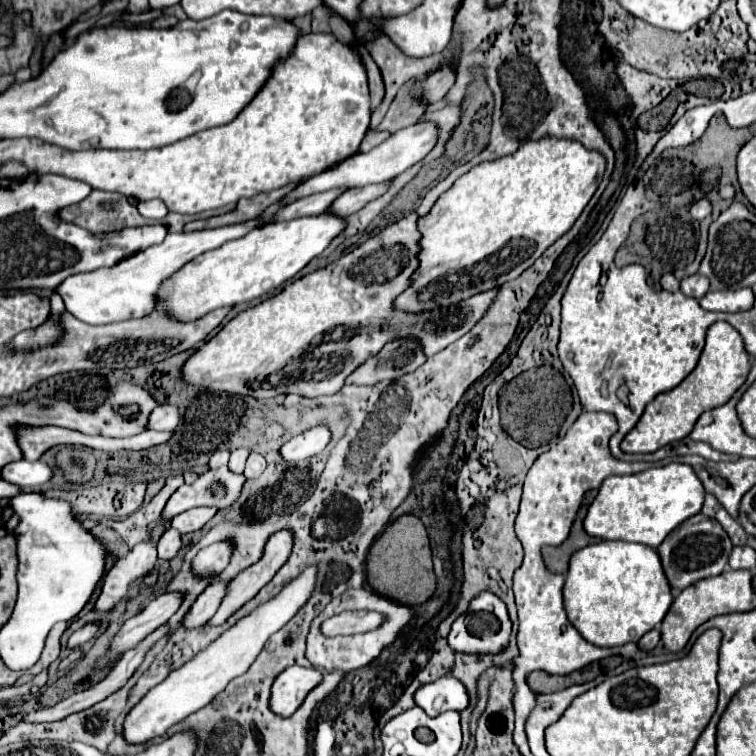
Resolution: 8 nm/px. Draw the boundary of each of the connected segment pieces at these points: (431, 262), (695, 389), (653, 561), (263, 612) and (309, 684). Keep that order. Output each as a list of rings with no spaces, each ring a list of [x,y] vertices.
[[[545,138],[545,140],[539,140],[539,142],[523,142],[519,146],[517,152],[505,156],[505,158],[499,158],[499,160],[493,160],[493,162],[483,162],[475,168],[471,168],[467,174],[463,174],[461,178],[455,180],[455,184],[443,192],[437,202],[431,206],[431,210],[425,214],[425,216],[419,216],[417,218],[417,230],[421,232],[421,238],[419,238],[419,254],[417,254],[417,260],[419,260],[419,266],[417,270],[413,272],[411,276],[411,284],[405,292],[401,292],[401,296],[395,298],[393,302],[393,308],[401,310],[401,312],[413,312],[413,314],[419,314],[419,312],[427,312],[427,310],[433,310],[437,306],[451,306],[451,304],[457,304],[465,298],[471,298],[475,294],[481,294],[481,292],[487,292],[487,290],[493,290],[509,280],[515,280],[525,268],[529,268],[557,238],[561,238],[577,220],[577,216],[583,212],[583,208],[587,206],[587,202],[591,200],[591,196],[595,194],[597,190],[597,184],[603,176],[603,170],[605,170],[605,158],[603,154],[599,152],[589,152],[587,148],[581,148],[581,144],[577,144],[575,140],[553,140],[553,138]]]
[[[725,322],[711,324],[707,330],[705,348],[701,352],[697,368],[677,388],[657,394],[653,402],[647,404],[635,428],[623,438],[621,450],[623,452],[655,452],[667,446],[669,442],[689,436],[697,418],[703,412],[725,404],[735,394],[735,390],[745,382],[749,368],[751,368],[751,362],[743,348],[741,334],[731,324],[725,324]]]
[[[603,540],[577,550],[569,560],[563,584],[565,612],[577,632],[595,646],[609,648],[637,642],[663,620],[671,602],[669,582],[661,572],[655,548]]]
[[[311,566],[303,574],[299,574],[293,582],[289,582],[279,596],[273,600],[257,606],[249,616],[241,618],[233,628],[229,628],[225,634],[221,634],[215,642],[211,642],[205,650],[201,650],[193,660],[183,664],[181,668],[173,670],[161,684],[151,688],[125,716],[123,722],[123,738],[129,744],[145,744],[147,740],[153,740],[157,736],[163,736],[173,724],[179,724],[189,714],[201,710],[207,706],[219,692],[225,690],[225,686],[247,672],[247,668],[253,664],[261,648],[265,646],[267,638],[283,628],[299,612],[299,608],[307,602],[315,588],[315,574],[317,568]]]
[[[303,666],[285,668],[271,686],[271,698],[269,698],[271,712],[289,718],[301,706],[301,700],[307,696],[307,692],[315,688],[319,682],[321,672],[317,672],[315,668],[303,668]]]

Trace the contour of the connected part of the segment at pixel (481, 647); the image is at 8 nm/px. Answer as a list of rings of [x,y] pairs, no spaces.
[[[481,592],[469,602],[467,612],[463,612],[451,624],[447,642],[455,652],[501,652],[507,646],[509,636],[511,636],[511,620],[507,616],[505,602],[491,592]]]

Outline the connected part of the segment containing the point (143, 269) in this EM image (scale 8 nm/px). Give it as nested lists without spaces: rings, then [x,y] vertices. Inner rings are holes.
[[[273,204],[271,208],[267,208],[267,212],[261,218],[245,222],[245,224],[233,224],[233,226],[223,226],[223,228],[215,228],[215,230],[167,234],[167,238],[161,244],[145,248],[145,250],[129,256],[127,260],[121,260],[119,264],[115,264],[111,268],[99,268],[93,272],[69,276],[55,288],[55,292],[63,298],[65,308],[75,318],[89,322],[89,324],[109,324],[109,322],[129,320],[129,318],[143,318],[149,312],[153,312],[155,294],[161,288],[161,282],[165,278],[169,278],[173,272],[177,272],[177,268],[187,264],[195,256],[225,244],[227,240],[241,238],[249,230],[257,228],[261,224],[259,220],[267,220],[273,212],[277,212],[279,206],[281,204]]]

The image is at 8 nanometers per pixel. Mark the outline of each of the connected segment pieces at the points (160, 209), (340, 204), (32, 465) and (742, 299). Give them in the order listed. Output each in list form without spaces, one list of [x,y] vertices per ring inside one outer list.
[[[147,200],[147,202],[139,202],[137,210],[141,216],[150,218],[151,220],[161,220],[167,214],[167,206],[161,200]]]
[[[387,182],[385,184],[365,186],[365,188],[353,188],[353,190],[345,192],[343,196],[337,196],[327,212],[331,212],[337,218],[339,216],[349,216],[349,214],[361,210],[369,200],[381,196],[385,190],[387,190]]]
[[[17,460],[1,468],[1,478],[9,484],[17,484],[19,488],[35,488],[51,480],[51,468],[41,462]]]
[[[741,288],[741,290],[721,290],[721,292],[707,292],[699,300],[703,310],[715,310],[715,312],[741,312],[749,310],[753,306],[753,290]]]

